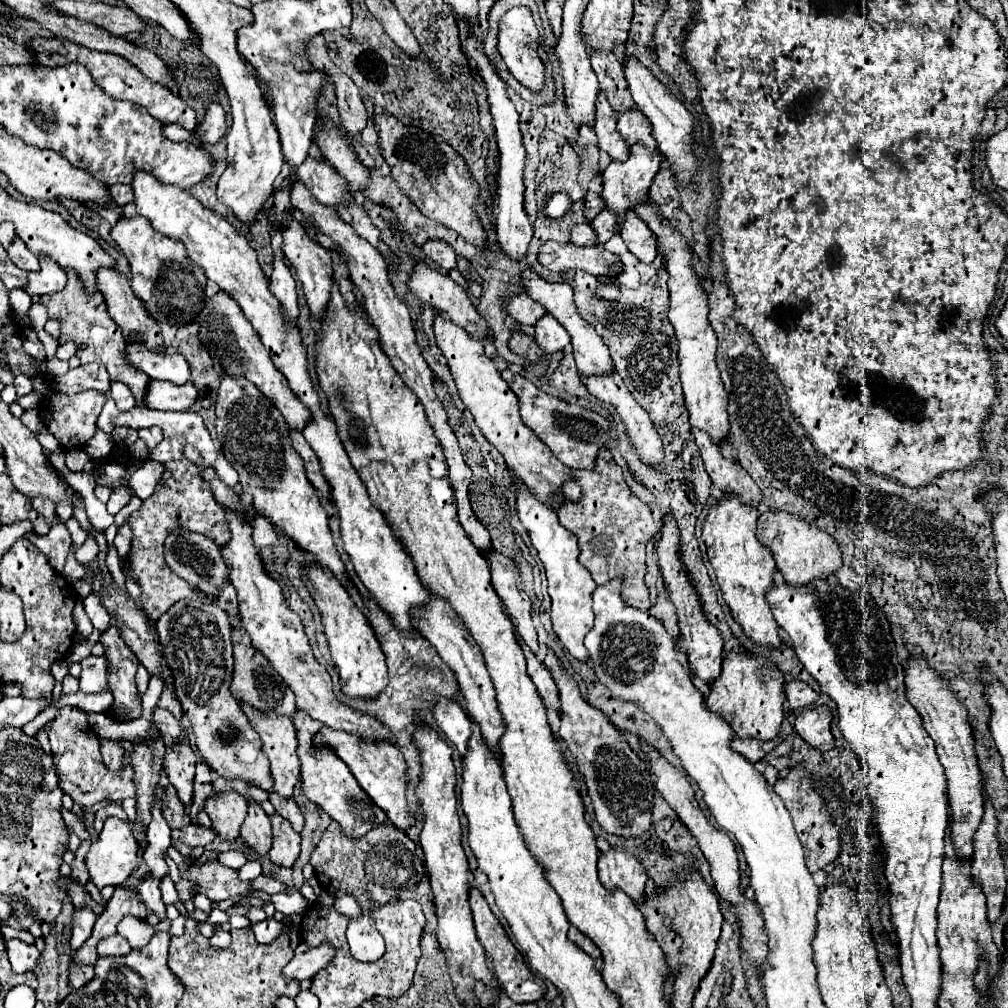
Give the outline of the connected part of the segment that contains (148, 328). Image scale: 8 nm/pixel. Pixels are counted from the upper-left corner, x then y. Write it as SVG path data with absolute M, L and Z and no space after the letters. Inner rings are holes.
M104 266L104 268L100 268L100 270L96 272L96 284L98 284L100 292L104 294L104 300L106 300L106 304L108 304L108 312L110 312L110 318L120 326L126 344L142 344L142 346L146 346L148 350L160 352L160 354L166 354L166 352L168 352L168 346L166 346L164 340L162 340L162 334L160 334L160 328L158 328L156 320L150 318L150 314L148 314L146 308L144 308L144 302L138 300L136 294L132 292L126 272L120 272L118 268L112 268L112 266ZM130 336L140 336L142 342L136 342L136 340L132 340Z

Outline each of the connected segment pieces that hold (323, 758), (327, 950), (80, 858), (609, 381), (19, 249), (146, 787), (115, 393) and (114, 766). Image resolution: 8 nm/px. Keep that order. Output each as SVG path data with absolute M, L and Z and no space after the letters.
M296 710L292 714L292 720L294 720L296 732L298 732L296 736L298 736L298 756L300 756L300 764L302 764L302 784L304 784L304 794L308 796L308 800L318 804L332 820L336 820L340 824L342 834L346 834L352 840L362 838L364 834L368 834L368 830L388 822L388 816L384 814L384 810L380 810L372 802L372 798L360 788L360 784L356 782L356 778L350 772L350 768L334 752L312 746L312 738L320 730L322 724L312 720L302 710Z
M320 944L318 948L312 948L312 950L302 952L300 956L294 956L288 962L288 966L284 966L282 974L284 974L284 978L296 980L296 982L314 978L314 974L330 962L332 954L334 954L334 948L330 944Z
M82 842L82 846L74 852L76 858L72 862L72 878L76 878L82 886L86 884L88 880L88 868L84 866L84 854L90 850L90 842Z
M612 370L612 374L602 374L602 376L600 376L600 374L598 374L598 376L592 374L592 378L584 380L584 384L586 384L586 388L588 388L588 392L590 392L592 396L596 396L598 400L602 400L602 402L614 406L614 410L618 412L618 416L620 416L620 418L624 420L624 424L626 424L626 430L628 430L628 434L630 434L630 440L632 440L632 444L636 446L636 450L638 450L638 454L640 454L640 460L642 460L642 462L650 462L650 464L662 464L664 452L662 452L660 436L658 436L658 432L656 432L652 420L648 418L648 412L646 412L642 406L638 406L638 402L636 402L636 400L632 398L632 394L628 392L628 388L626 388L624 380L620 378L620 374L616 374L616 370Z
M14 238L8 246L8 258L22 270L40 270L38 258L24 246L24 242L20 242L20 238Z
M158 736L156 746L148 744L136 744L132 754L132 766L136 770L134 784L138 788L138 812L142 816L142 822L148 824L150 820L150 806L152 806L152 790L158 782L158 774L162 770L162 756L164 756L164 742L162 736Z
M112 382L110 396L112 396L112 400L116 402L116 408L118 408L120 412L128 412L128 410L132 410L132 408L136 406L132 392L130 392L128 386L122 384L122 382Z
M104 740L102 742L102 756L104 756L104 764L112 770L118 772L122 768L122 754L124 748L120 748L122 744L118 740Z

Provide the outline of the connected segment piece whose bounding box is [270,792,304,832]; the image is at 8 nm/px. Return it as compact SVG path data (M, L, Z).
M272 792L272 794L270 794L270 802L274 804L274 808L276 808L276 812L278 812L280 816L284 816L286 820L292 822L292 826L294 826L296 832L302 830L304 818L302 818L300 808L296 806L294 798L280 798L280 794L274 794L274 792Z

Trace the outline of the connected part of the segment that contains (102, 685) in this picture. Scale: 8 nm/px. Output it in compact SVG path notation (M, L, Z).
M88 656L82 662L80 690L82 692L102 692L108 690L108 662L104 656Z

